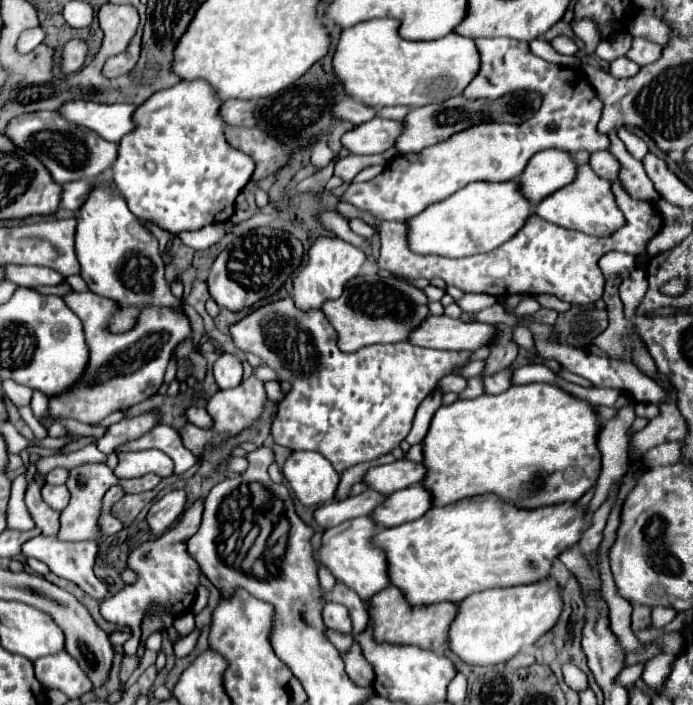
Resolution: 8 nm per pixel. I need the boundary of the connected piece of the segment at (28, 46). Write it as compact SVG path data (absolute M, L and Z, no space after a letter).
M42 27L24 31L24 33L20 35L20 39L18 39L18 51L20 51L20 53L30 53L32 49L36 49L36 47L44 41L44 37L46 37L46 33L44 33Z

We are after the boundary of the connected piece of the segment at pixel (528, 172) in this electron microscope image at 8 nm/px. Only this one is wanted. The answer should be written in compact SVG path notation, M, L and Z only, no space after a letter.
M546 149L530 159L528 167L516 181L520 183L524 195L536 205L554 191L570 185L578 167L578 161L570 153Z

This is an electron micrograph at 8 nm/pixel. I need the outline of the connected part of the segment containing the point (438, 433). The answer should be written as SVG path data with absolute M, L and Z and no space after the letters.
M552 383L512 385L500 395L458 399L452 405L440 407L432 419L430 431L424 439L424 465L428 467L428 475L422 483L434 493L436 507L484 493L494 493L522 509L576 501L590 491L600 477L600 429L602 421L588 401L572 397Z

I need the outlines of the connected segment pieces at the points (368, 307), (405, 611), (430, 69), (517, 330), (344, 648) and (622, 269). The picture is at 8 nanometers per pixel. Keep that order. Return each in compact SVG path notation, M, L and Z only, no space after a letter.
M358 275L346 287L344 295L336 301L324 303L322 311L326 313L332 327L338 331L338 347L346 353L354 353L368 345L378 343L402 343L408 341L410 331L414 331L430 315L428 297L398 279L398 285L392 285L390 279L380 279L378 275Z
M390 585L370 599L370 611L374 621L374 637L378 641L396 645L418 645L422 649L440 651L446 645L450 623L454 621L454 615L458 615L458 605L434 603L426 607L414 607L412 603L406 603L406 597L402 595L402 591L398 591L398 587Z
M372 19L342 31L340 43L334 53L334 71L342 81L344 89L354 99L362 99L370 107L422 107L428 103L442 103L442 99L460 95L470 83L470 79L474 79L474 75L478 73L478 49L472 39L450 33L438 41L408 41L398 35L398 27L398 19Z
M514 325L512 327L513 340L521 347L531 350L534 346L533 335L524 326Z
M328 629L326 631L330 637L330 641L336 645L336 649L344 655L344 653L348 653L350 651L350 647L352 647L352 643L354 643L354 639L352 639L352 635L342 635L342 633L338 633L338 631L332 631L332 629Z
M612 251L612 253L606 253L602 259L600 259L600 269L606 277L614 277L614 275L620 275L622 279L626 279L630 275L634 267L634 255L630 253L618 253L618 251Z

